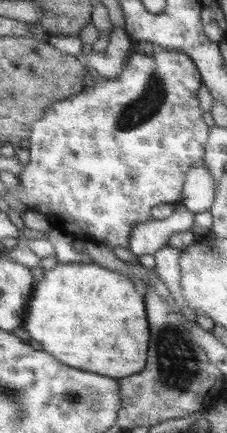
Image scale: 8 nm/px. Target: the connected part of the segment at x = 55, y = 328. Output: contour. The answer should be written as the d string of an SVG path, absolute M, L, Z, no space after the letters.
M84 259L77 263L57 264L45 270L42 281L35 283L22 328L26 328L31 338L38 340L58 362L102 376L124 379L146 366L151 337L146 318L145 298L126 275Z

